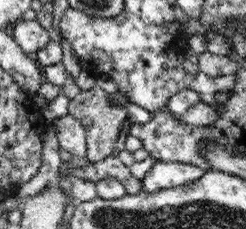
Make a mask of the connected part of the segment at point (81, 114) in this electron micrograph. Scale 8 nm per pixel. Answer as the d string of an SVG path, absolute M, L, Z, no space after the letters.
M98 85L80 93L68 103L68 114L74 116L86 130L86 156L91 163L103 160L113 154L122 124L127 120L126 108L130 100L124 92L109 94Z

